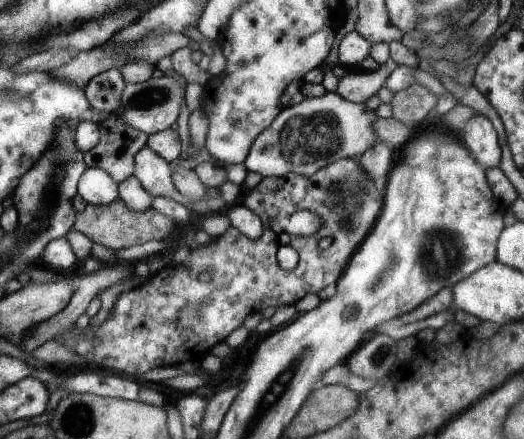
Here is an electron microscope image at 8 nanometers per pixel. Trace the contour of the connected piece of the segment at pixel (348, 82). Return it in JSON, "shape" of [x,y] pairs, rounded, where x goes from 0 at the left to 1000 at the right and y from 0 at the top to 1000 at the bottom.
{"shape":[[[744,132],[710,162],[672,157],[649,173],[639,210],[660,230],[693,237],[710,214],[731,198],[735,175],[760,148]]]}

